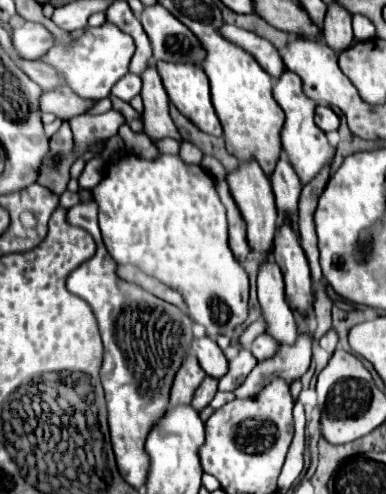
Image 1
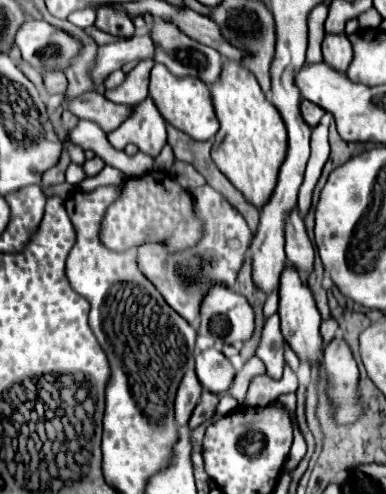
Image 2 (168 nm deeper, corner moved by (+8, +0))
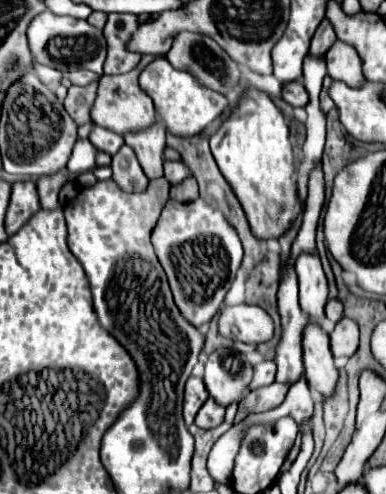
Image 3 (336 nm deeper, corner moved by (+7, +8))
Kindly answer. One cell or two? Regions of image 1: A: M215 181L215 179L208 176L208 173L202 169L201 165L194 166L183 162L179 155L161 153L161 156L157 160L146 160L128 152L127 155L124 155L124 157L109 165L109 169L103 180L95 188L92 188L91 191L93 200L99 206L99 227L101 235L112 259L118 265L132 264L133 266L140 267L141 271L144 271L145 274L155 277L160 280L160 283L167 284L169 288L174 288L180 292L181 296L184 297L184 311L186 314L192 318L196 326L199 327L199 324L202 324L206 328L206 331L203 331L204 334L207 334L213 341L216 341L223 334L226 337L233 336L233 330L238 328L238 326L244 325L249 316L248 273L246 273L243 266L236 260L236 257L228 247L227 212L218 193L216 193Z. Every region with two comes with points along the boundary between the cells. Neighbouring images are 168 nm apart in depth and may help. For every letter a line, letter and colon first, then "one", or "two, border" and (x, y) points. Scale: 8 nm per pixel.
A: one

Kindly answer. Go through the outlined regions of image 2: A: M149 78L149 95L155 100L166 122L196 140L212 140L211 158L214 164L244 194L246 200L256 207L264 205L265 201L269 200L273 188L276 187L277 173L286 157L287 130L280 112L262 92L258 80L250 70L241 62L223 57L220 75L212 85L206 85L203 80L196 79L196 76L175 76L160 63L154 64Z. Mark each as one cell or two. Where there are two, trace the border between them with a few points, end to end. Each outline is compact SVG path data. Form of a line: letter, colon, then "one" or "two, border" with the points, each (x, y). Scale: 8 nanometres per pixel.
A: two, border (209, 85), (208, 91), (218, 122), (217, 132), (212, 140)

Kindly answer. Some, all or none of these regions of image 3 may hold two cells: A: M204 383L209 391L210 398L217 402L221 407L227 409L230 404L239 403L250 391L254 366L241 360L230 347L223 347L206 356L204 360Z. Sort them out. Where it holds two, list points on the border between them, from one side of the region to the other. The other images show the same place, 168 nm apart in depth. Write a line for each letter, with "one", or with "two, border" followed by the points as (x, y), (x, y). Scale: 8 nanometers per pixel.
A: one

